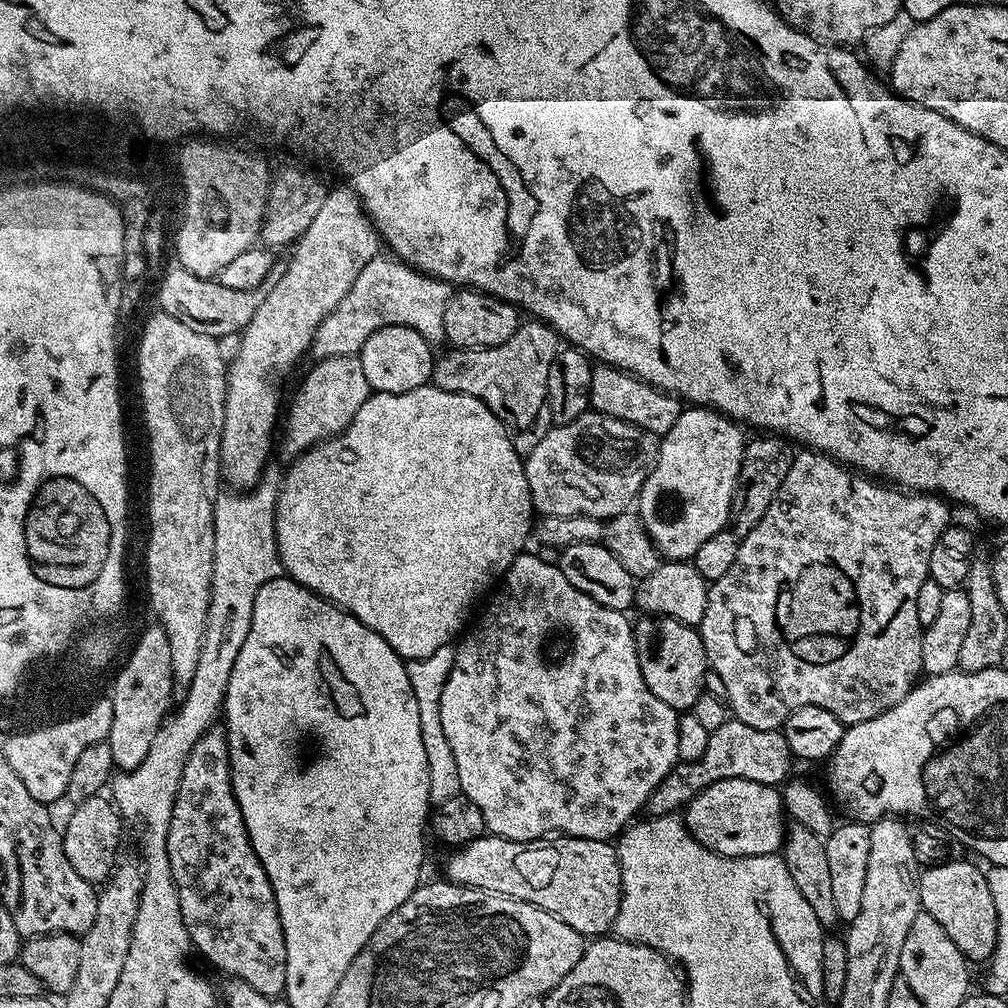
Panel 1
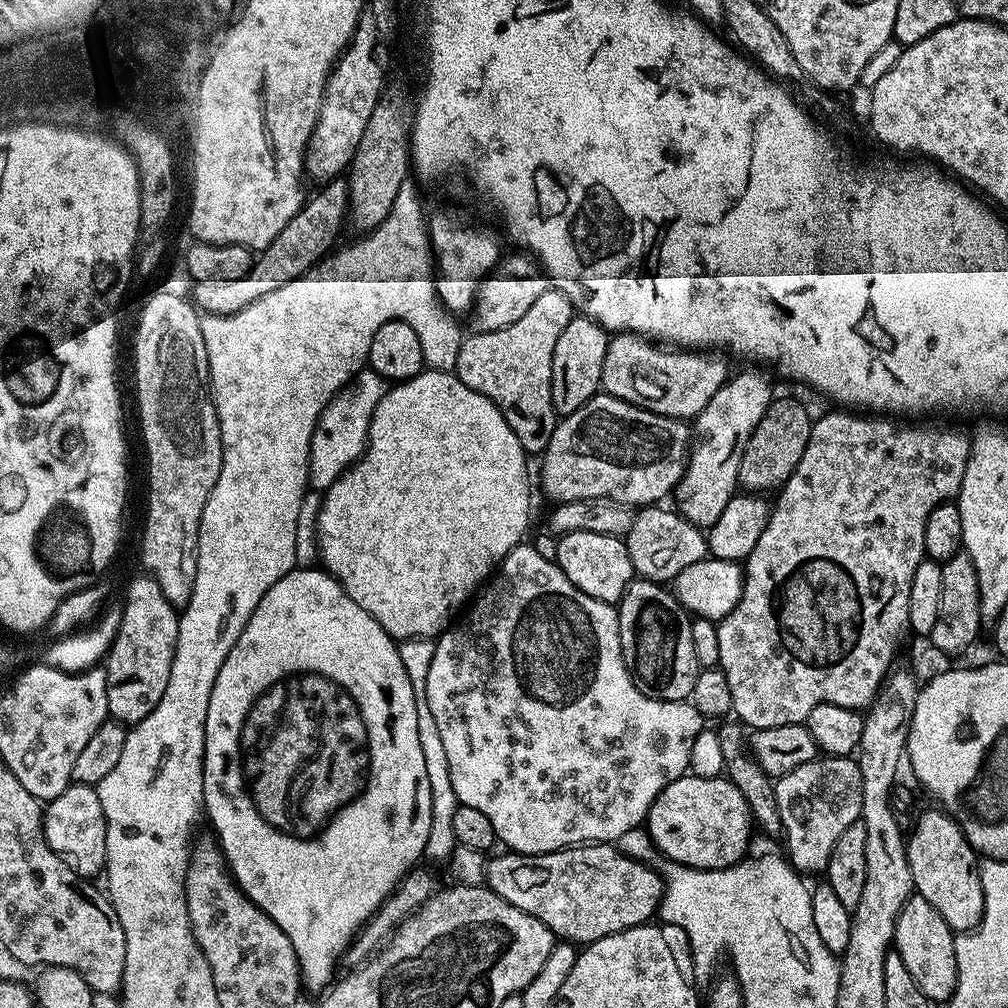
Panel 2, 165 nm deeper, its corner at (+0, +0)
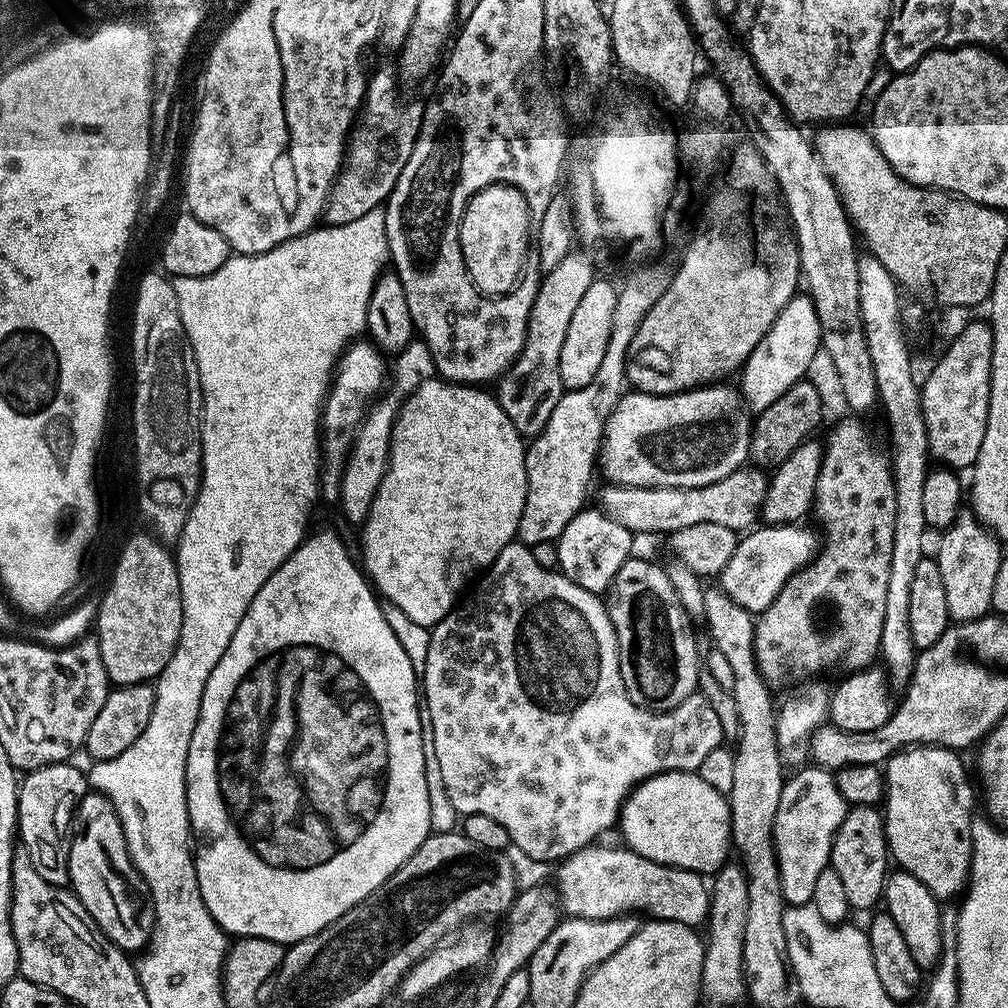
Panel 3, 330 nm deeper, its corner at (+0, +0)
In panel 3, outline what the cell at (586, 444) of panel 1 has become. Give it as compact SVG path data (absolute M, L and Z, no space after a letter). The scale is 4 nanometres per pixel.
M717 382L703 388L689 388L687 392L676 392L672 396L651 396L649 392L625 391L618 406L612 409L610 418L604 426L604 436L600 441L598 453L598 472L610 484L625 484L626 486L642 486L643 488L693 488L694 486L710 486L710 482L718 482L718 478L726 478L734 470L745 467L749 459L748 451L752 441L753 417L744 403L744 397L735 387L727 388L727 383Z

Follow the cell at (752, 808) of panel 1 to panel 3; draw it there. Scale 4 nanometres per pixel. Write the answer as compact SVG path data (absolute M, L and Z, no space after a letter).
M663 772L636 785L620 808L618 832L623 843L642 858L701 874L719 872L729 863L733 851L732 819L727 795L714 790L714 786L709 786L696 772Z

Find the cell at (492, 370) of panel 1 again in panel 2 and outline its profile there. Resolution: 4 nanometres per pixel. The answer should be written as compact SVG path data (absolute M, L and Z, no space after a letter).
M550 286L514 326L489 332L473 331L472 336L464 336L462 350L458 350L454 375L502 410L525 453L543 453L556 429L558 413L552 397L554 346L562 330L570 326L573 315L570 298L562 294L562 290Z

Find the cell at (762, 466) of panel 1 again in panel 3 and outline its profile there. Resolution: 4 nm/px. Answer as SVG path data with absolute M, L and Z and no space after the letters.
M811 379L798 381L782 398L770 402L766 410L762 410L752 426L752 441L748 451L751 463L764 470L775 470L779 464L786 462L803 440L809 439L812 432L820 424L820 415L824 412L824 404L820 401L820 392L811 384Z

